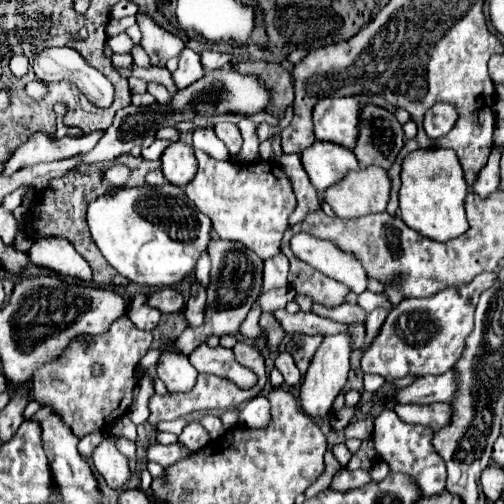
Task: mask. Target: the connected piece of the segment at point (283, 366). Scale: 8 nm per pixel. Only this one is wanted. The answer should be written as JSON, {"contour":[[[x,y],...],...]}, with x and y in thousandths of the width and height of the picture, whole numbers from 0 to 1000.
{"contour":[[[562,696],[552,702],[546,728],[560,740],[565,764],[585,766],[595,758],[599,744],[573,698]]]}

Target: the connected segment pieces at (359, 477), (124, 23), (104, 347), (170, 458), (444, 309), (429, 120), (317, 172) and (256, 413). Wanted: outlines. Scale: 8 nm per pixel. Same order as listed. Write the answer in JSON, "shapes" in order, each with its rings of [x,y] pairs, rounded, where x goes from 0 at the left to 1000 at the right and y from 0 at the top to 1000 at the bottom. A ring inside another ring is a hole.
{"shapes":[[[[675,933],[663,940],[663,952],[655,960],[655,968],[663,976],[694,976],[702,968],[714,968],[722,960],[734,956],[734,944],[730,944],[730,933]]],[[[254,32],[240,38],[218,38],[210,56],[214,73],[234,69],[248,63],[256,54],[270,46],[268,32]]],[[[238,631],[210,663],[190,675],[147,671],[115,710],[87,722],[67,738],[67,778],[79,778],[79,794],[103,802],[139,853],[167,869],[179,857],[206,853],[238,821],[250,821],[262,802],[262,734],[270,734],[278,710],[294,698],[302,663],[274,655],[258,631]],[[187,726],[198,726],[198,742],[187,742]]],[[[349,877],[349,881],[337,881],[337,885],[321,885],[321,881],[306,881],[298,885],[294,893],[294,913],[298,917],[310,917],[325,929],[337,929],[341,921],[349,921],[353,913],[361,909],[373,909],[381,897],[373,889],[365,889],[365,881]]],[[[960,540],[921,571],[889,571],[889,579],[869,579],[841,595],[798,595],[786,603],[786,611],[770,619],[754,667],[718,698],[718,734],[726,742],[754,742],[766,758],[794,754],[810,742],[845,746],[889,738],[925,690],[925,671],[940,651],[937,627],[952,583],[976,571],[984,556],[988,540]]],[[[865,206],[845,222],[845,266],[873,274],[897,258],[905,242],[905,218],[893,206]]],[[[627,278],[595,310],[599,310],[599,333],[631,381],[643,381],[651,369],[675,357],[683,341],[714,333],[698,298],[675,294],[675,286],[659,282]]],[[[508,786],[500,798],[488,798],[476,810],[476,833],[472,841],[496,853],[520,853],[532,849],[540,837],[536,821],[536,798],[524,786]]]]}

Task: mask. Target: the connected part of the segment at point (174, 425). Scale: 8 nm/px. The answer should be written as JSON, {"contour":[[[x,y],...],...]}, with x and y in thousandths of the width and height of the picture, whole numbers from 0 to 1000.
{"contour":[[[353,829],[345,835],[321,835],[310,849],[313,849],[313,855],[339,857],[353,865],[361,859],[369,843],[371,835],[365,829]]]}

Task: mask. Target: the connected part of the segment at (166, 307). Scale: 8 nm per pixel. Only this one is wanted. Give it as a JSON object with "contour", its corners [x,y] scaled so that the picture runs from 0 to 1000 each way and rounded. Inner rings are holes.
{"contour":[[[321,571],[321,575],[306,575],[298,579],[298,587],[290,591],[290,599],[317,615],[321,623],[337,623],[337,619],[353,619],[365,603],[365,591],[357,579],[341,575],[341,571]]]}

